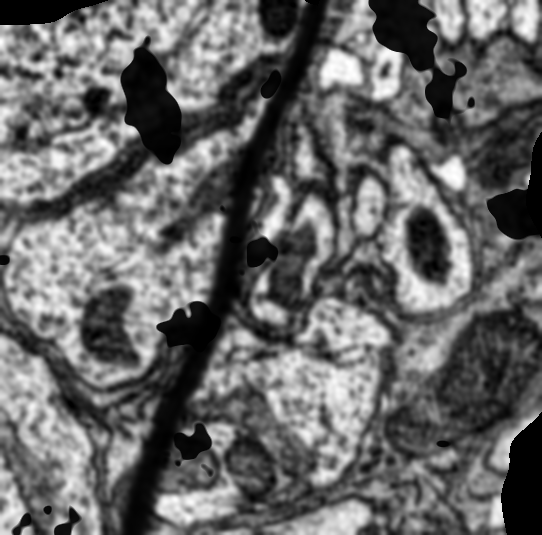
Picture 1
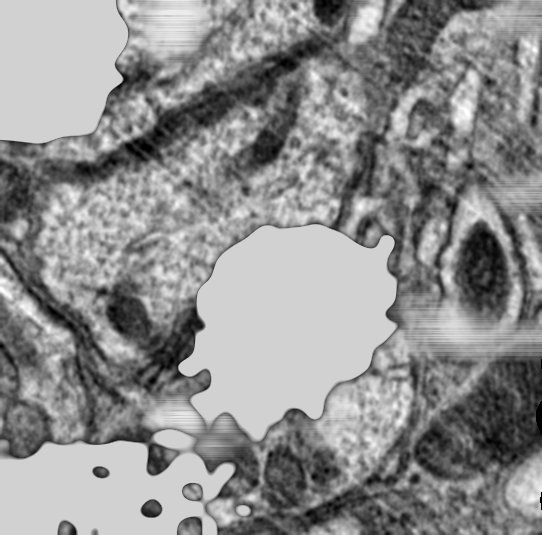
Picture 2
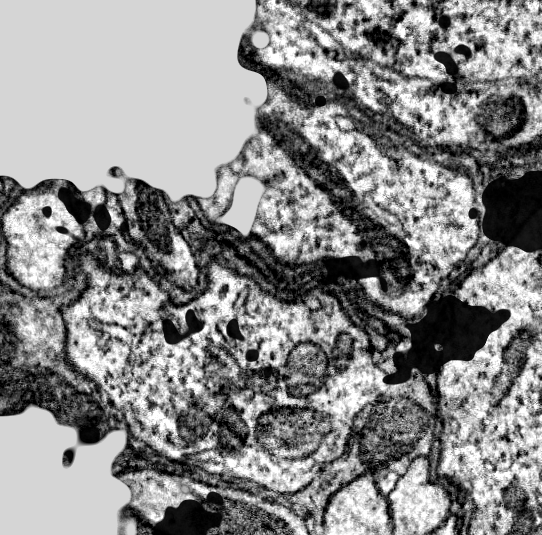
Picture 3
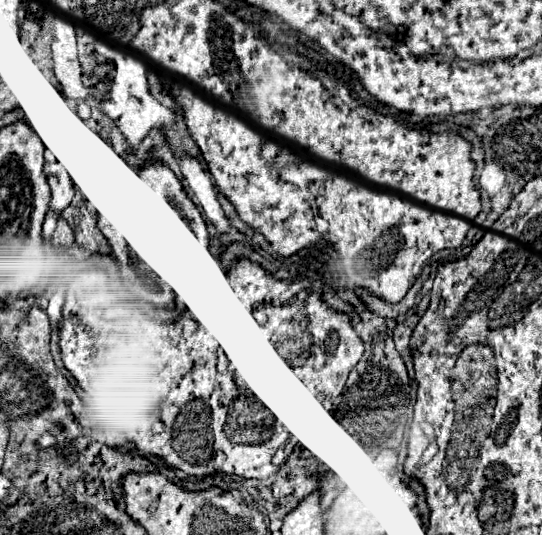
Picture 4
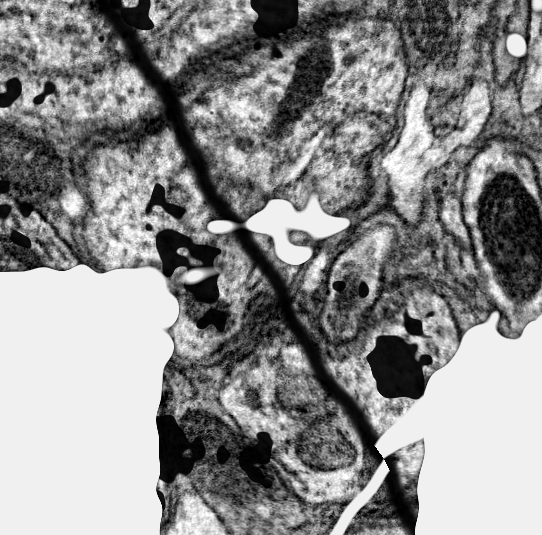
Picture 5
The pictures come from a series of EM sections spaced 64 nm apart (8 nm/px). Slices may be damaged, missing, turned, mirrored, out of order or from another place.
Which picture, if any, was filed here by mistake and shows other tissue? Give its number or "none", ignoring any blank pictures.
none

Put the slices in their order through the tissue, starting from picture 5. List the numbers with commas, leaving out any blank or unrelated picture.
5, 4, 2, 1, 3

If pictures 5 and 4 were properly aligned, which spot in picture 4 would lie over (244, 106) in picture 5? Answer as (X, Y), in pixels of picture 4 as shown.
(275, 81)

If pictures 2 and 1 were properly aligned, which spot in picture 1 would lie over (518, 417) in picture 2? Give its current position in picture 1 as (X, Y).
(484, 387)

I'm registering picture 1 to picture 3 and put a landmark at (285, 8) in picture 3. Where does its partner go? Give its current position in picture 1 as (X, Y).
(194, 60)

